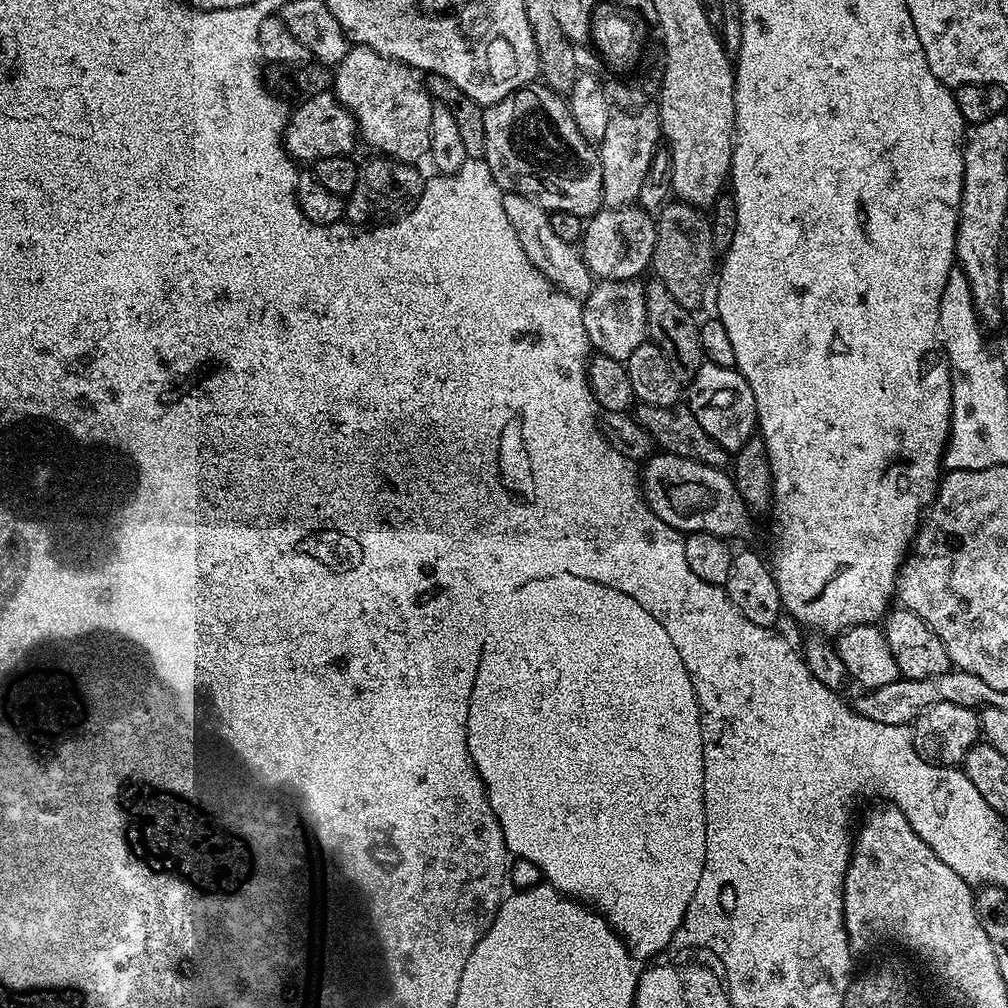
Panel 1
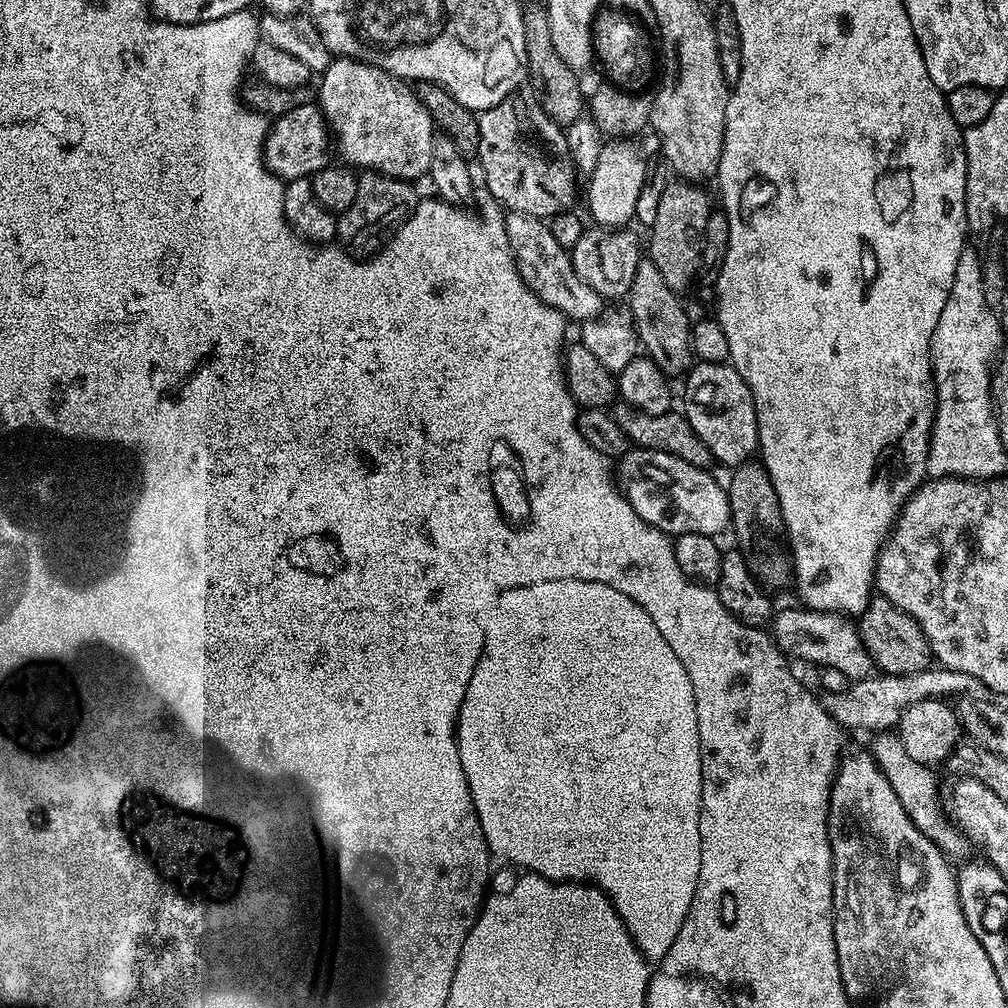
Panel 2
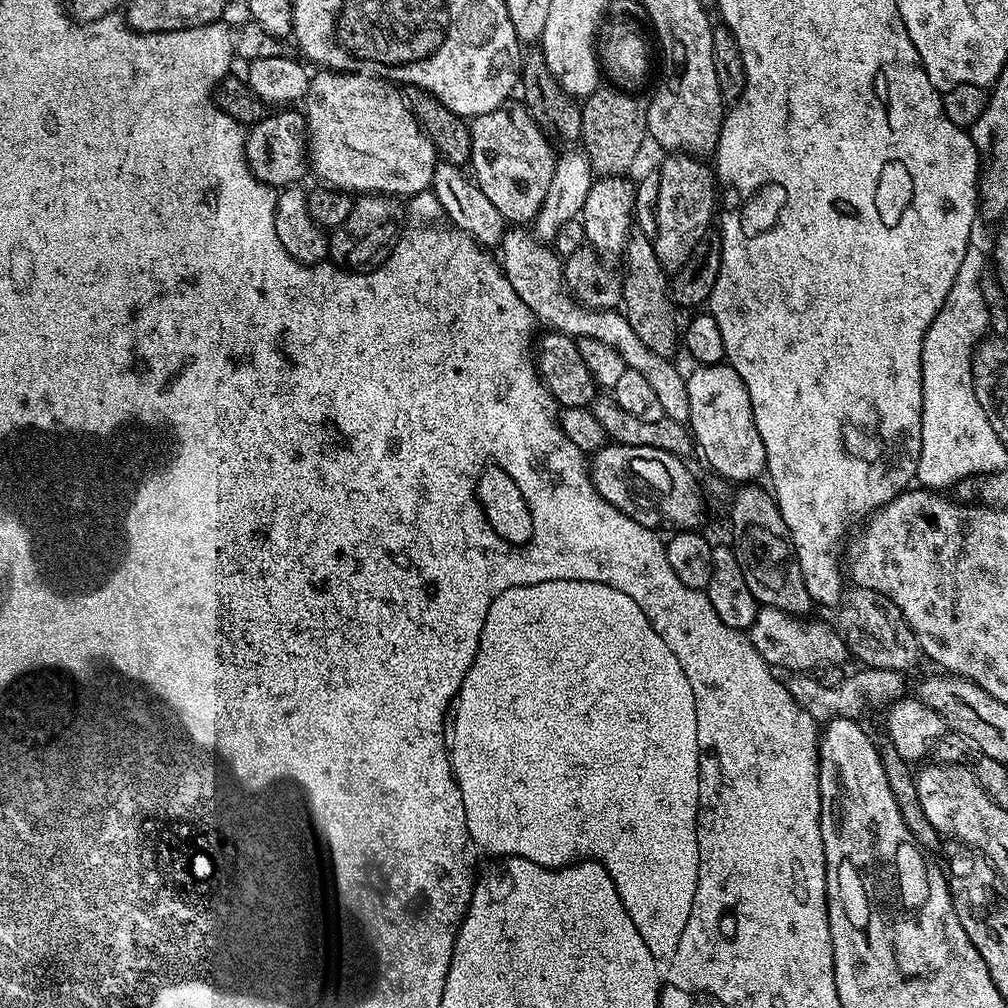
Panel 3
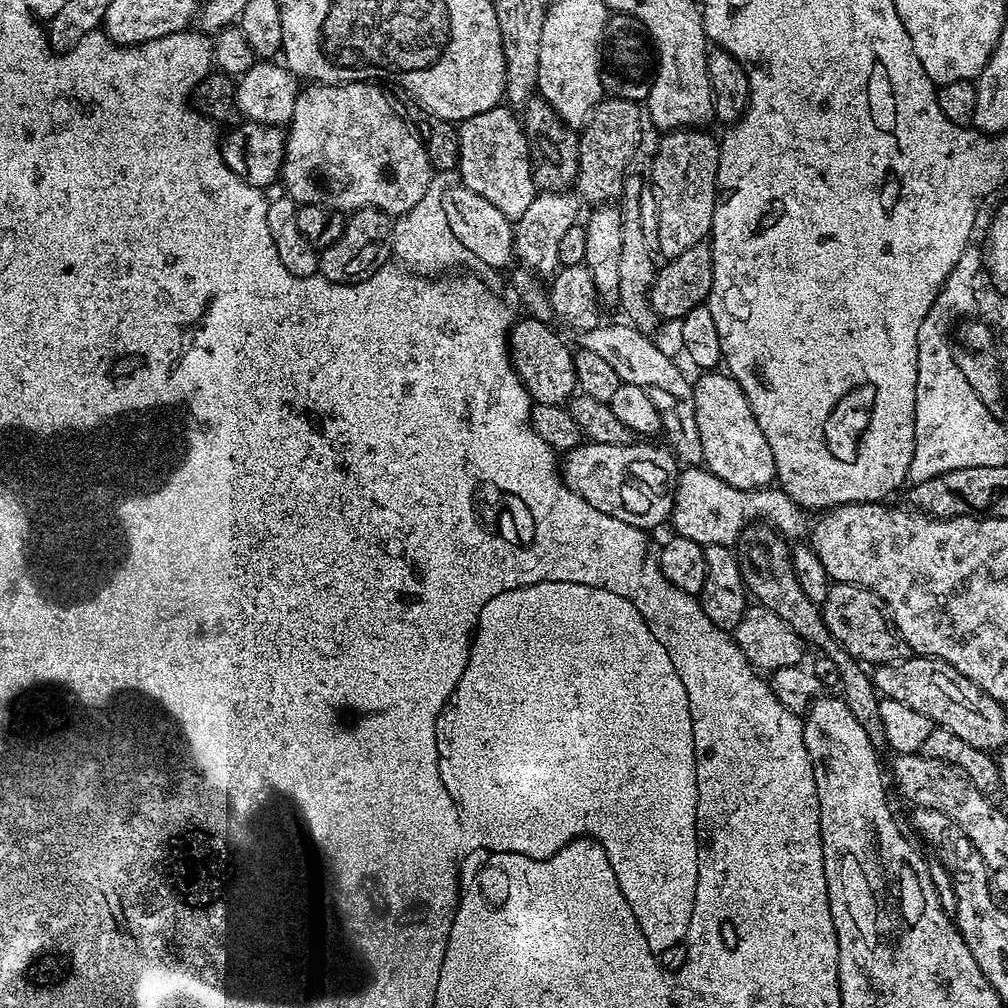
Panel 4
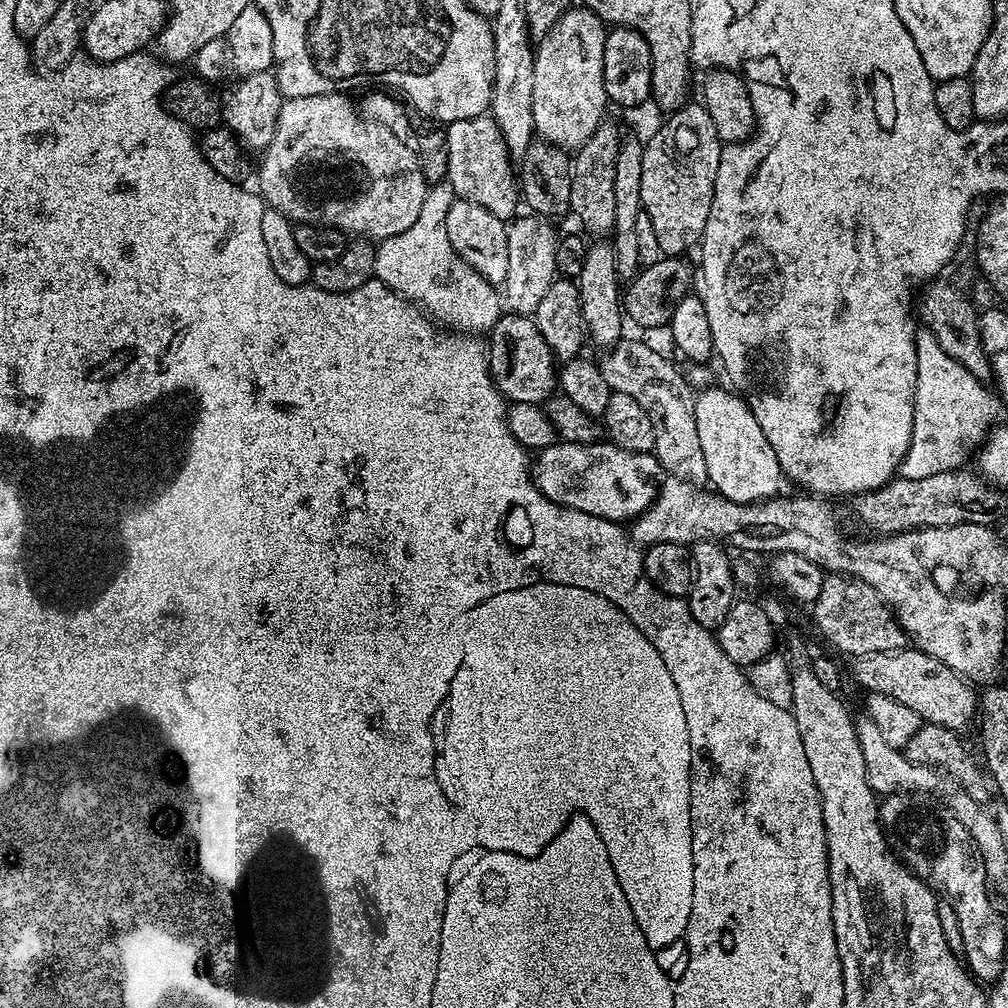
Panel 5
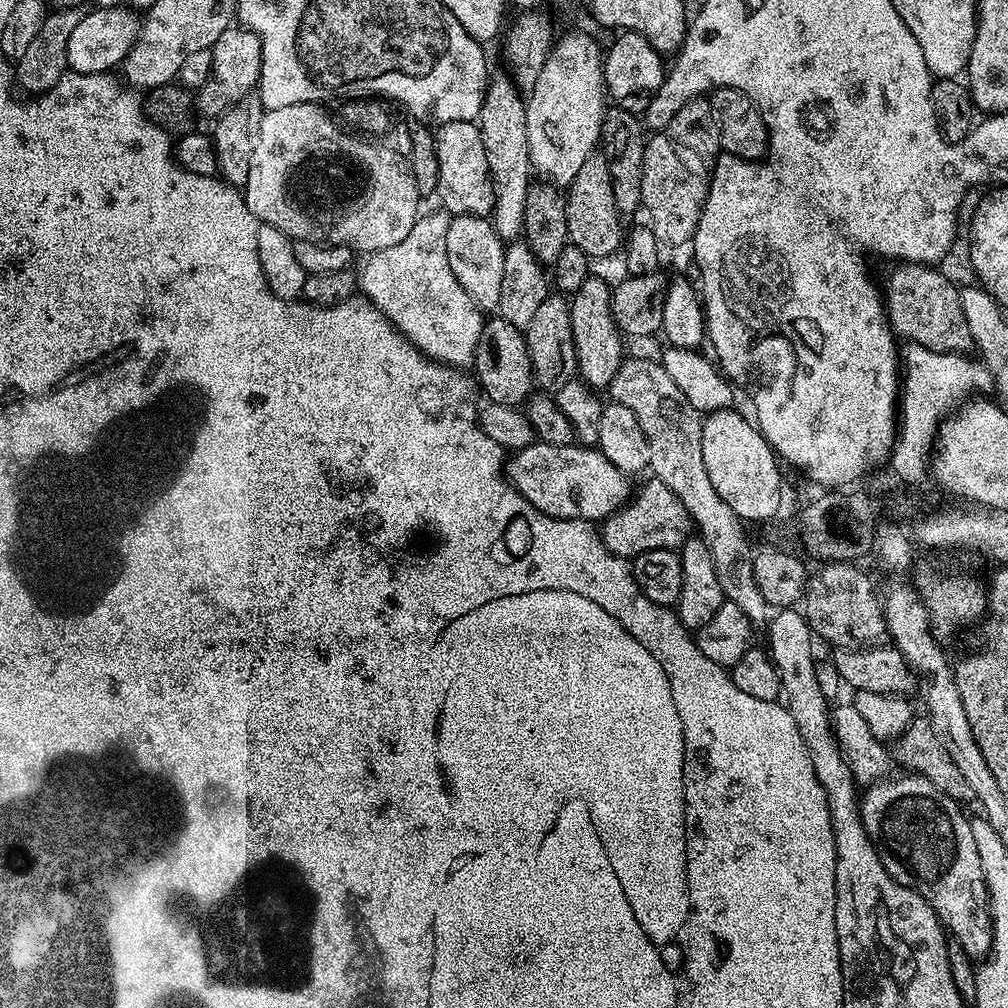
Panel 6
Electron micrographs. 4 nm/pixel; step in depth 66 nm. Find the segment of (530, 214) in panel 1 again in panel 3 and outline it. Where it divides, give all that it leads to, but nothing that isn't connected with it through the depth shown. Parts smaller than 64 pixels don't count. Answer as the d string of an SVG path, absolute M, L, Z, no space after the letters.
M512 226L505 229L500 243L501 268L507 276L510 286L522 302L529 306L537 319L546 322L553 331L566 333L567 336L604 338L604 316L610 316L613 309L587 309L573 300L571 293L565 291L563 278L563 261L555 249L537 239L525 227Z

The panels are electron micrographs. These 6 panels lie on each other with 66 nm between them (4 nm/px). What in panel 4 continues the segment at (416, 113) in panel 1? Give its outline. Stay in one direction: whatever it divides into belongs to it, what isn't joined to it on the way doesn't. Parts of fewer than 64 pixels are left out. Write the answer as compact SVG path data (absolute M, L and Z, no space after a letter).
M359 80L353 84L318 84L312 82L297 91L296 101L294 102L294 114L290 121L290 127L286 132L284 167L282 169L282 184L284 180L285 188L283 188L283 191L289 200L295 202L297 206L301 204L323 204L325 208L332 208L336 212L345 214L358 212L363 208L379 208L388 218L399 218L406 215L408 211L412 210L421 201L422 194L426 192L426 188L430 185L434 173L432 164L428 160L428 151L424 148L423 139L413 131L405 117L404 121L396 113L395 106L388 101L387 94L380 88L383 87L379 83Z

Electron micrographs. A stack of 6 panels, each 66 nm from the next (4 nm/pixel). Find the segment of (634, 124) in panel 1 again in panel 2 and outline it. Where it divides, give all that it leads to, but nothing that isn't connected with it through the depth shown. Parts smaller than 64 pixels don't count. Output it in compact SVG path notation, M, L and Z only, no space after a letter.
M616 138L605 143L598 154L597 165L587 177L588 180L588 212L601 228L620 230L636 212L640 204L640 195L644 192L644 179L648 176L648 168L644 165L644 156L632 145L628 138Z

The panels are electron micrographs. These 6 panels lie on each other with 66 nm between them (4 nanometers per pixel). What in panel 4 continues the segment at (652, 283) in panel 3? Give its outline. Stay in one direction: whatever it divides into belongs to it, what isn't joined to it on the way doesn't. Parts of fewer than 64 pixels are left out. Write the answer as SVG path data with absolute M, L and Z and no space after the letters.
M633 174L625 176L618 193L618 207L622 218L622 254L618 261L618 301L619 307L624 307L627 323L645 334L651 333L652 327L658 324L658 317L652 310L652 303L648 301L648 292L656 277L657 261L652 261L653 249L650 240L644 237L644 212L640 209L640 199L646 192L646 184Z

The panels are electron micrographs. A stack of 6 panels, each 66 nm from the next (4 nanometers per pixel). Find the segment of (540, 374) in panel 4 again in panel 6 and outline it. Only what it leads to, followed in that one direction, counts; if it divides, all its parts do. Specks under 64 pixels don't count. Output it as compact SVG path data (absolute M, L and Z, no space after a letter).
M485 319L471 367L476 368L474 380L479 391L483 395L485 392L487 399L493 404L520 406L534 391L532 359L528 353L528 344L524 341L524 332L505 320Z

